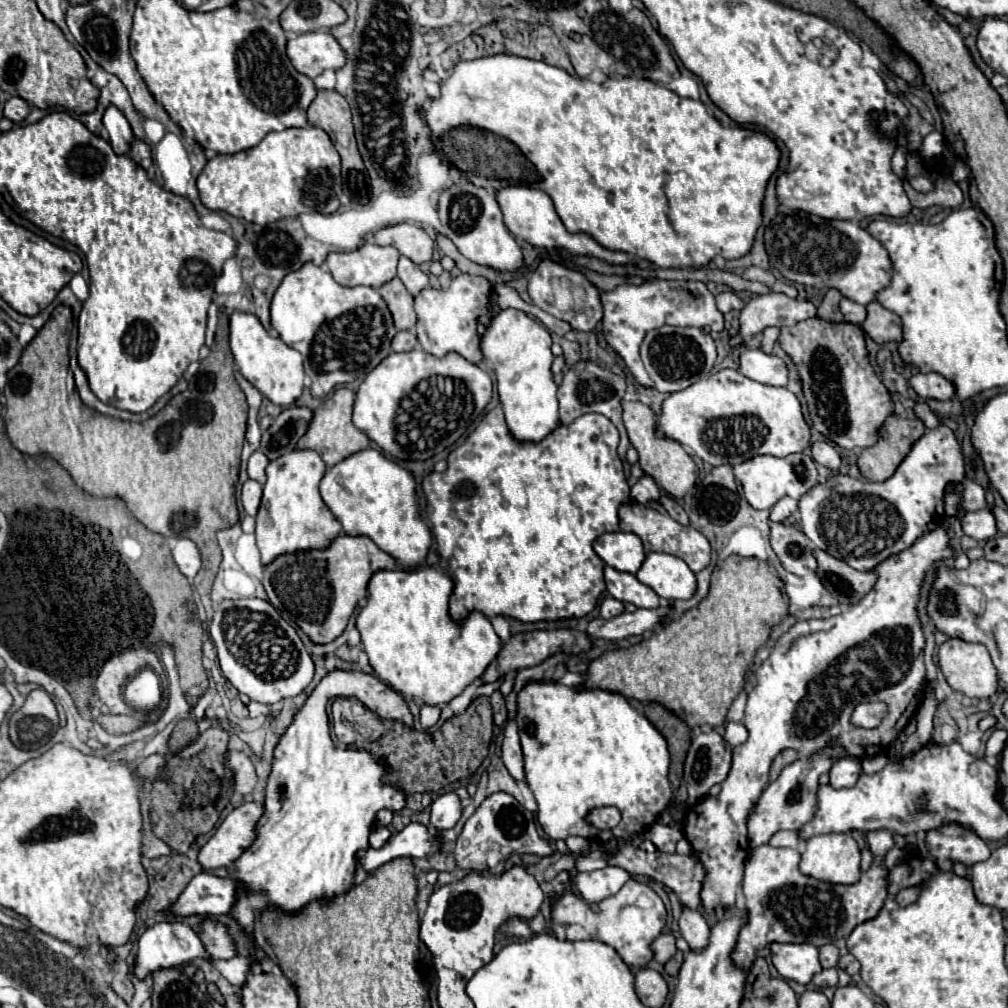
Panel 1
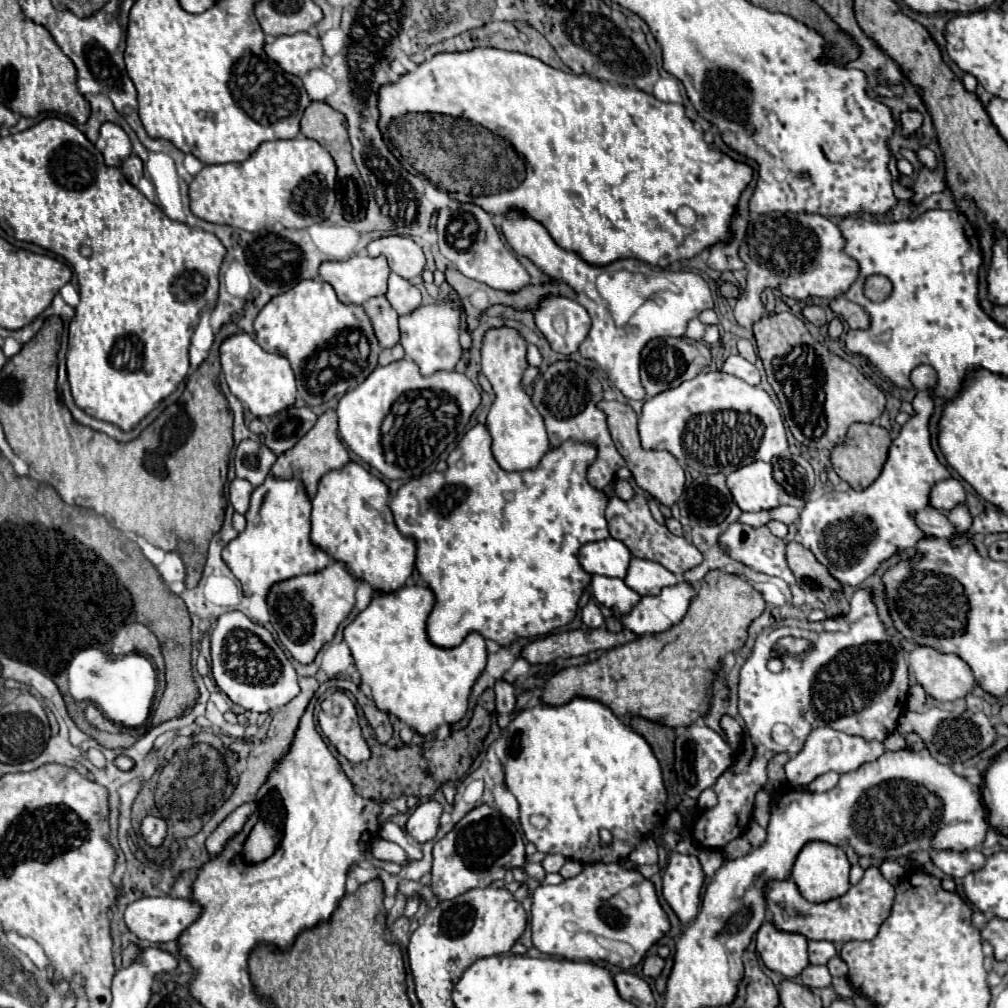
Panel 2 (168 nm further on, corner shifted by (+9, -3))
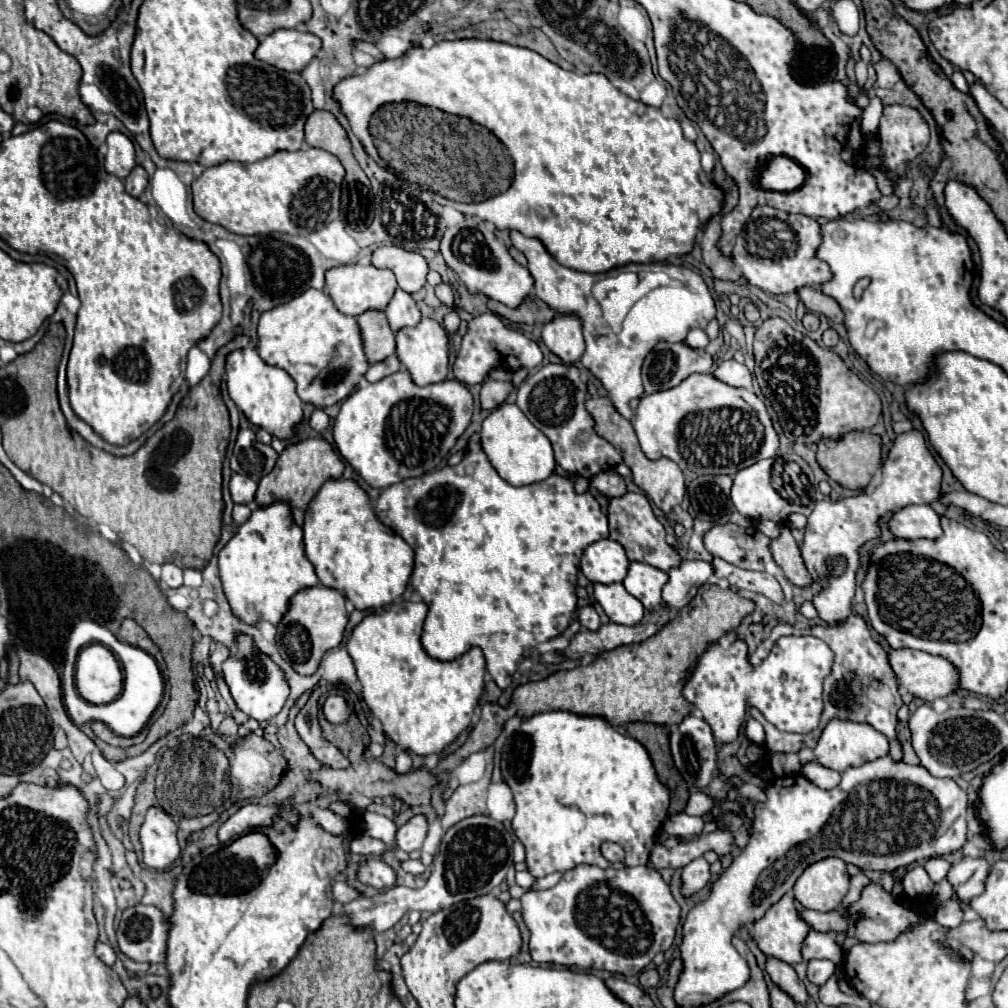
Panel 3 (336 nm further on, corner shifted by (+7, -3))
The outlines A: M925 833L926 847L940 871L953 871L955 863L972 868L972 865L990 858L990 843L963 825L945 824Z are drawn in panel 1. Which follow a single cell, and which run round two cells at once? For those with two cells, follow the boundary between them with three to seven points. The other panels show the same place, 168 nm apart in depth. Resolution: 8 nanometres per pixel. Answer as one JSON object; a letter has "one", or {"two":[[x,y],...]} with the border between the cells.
{"A":"one"}

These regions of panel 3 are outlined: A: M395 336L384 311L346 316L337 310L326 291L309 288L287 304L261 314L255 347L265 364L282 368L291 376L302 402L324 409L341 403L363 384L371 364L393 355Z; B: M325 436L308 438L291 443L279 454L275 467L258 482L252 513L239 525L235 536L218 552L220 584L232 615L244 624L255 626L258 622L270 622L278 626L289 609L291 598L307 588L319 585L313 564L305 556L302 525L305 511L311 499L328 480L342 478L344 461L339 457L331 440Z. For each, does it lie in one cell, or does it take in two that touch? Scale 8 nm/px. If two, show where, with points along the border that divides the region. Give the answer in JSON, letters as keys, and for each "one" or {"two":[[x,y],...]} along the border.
{"A":{"two":[[357,317],[356,323],[362,340],[363,355],[370,364]]},"B":{"two":[[253,508],[284,501],[290,509],[292,519],[301,527]]}}

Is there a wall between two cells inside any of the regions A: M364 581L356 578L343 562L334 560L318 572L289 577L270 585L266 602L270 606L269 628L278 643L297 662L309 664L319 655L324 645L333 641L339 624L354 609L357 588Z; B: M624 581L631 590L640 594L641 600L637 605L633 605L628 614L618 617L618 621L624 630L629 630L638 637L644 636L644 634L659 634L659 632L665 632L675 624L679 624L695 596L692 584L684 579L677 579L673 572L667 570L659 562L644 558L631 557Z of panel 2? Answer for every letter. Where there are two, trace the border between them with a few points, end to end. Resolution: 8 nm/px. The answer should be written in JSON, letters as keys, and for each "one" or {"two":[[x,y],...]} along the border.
{"A":"one","B":{"two":[[678,579],[673,585],[665,586],[656,594],[643,595],[641,597]]}}

